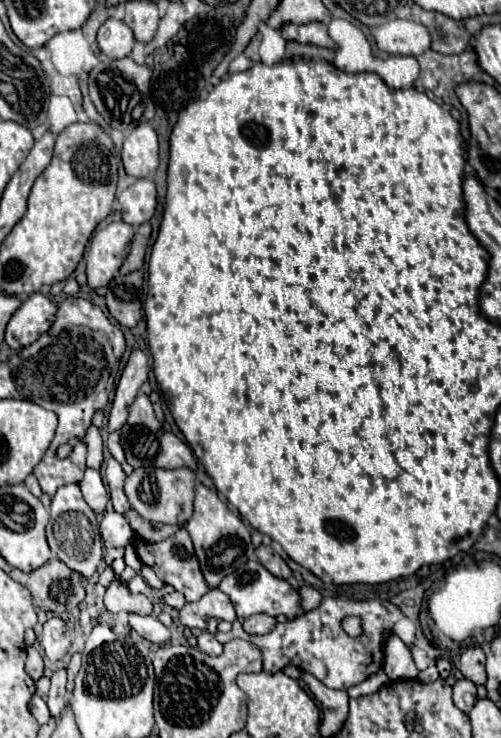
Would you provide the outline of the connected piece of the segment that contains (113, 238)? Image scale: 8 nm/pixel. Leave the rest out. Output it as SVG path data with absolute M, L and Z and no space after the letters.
M123 220L107 224L99 230L89 244L87 256L87 284L97 290L105 286L121 268L129 254L133 238L133 226Z

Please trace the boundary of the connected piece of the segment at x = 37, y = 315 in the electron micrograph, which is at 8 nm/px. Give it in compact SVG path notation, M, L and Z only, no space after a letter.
M41 292L31 294L27 300L21 302L17 312L9 320L5 342L11 348L23 348L31 344L51 328L55 314L57 314L57 304L49 296Z

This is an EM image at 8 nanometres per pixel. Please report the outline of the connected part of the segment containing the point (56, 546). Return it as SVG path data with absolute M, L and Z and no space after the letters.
M65 484L51 498L51 522L47 528L47 542L51 552L71 570L91 578L99 562L103 562L103 544L97 526L97 514L87 506L77 484Z

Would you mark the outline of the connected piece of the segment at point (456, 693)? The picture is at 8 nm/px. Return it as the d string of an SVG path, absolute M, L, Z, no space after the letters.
M467 678L457 680L455 686L453 686L453 702L455 702L455 706L459 710L463 710L465 714L469 714L475 700L477 700L477 686Z

